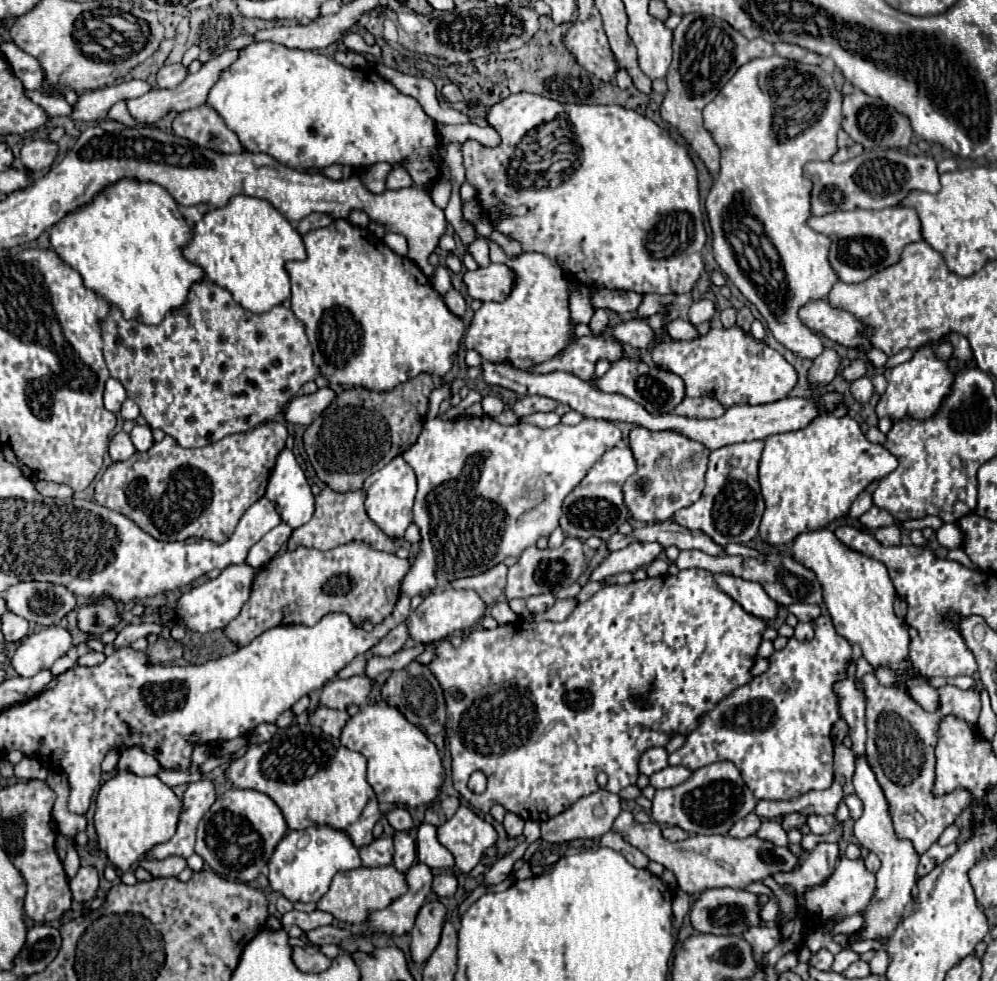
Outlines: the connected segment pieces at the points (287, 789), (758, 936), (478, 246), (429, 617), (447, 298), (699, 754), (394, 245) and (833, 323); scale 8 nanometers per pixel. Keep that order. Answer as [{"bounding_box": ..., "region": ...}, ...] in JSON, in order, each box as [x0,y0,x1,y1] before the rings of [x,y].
[{"bounding_box":[226,723,382,847],"region":[[[308,723],[280,729],[268,743],[248,745],[248,751],[228,765],[226,779],[238,789],[254,789],[266,793],[280,807],[288,829],[302,831],[308,825],[324,823],[346,831],[356,847],[364,847],[374,841],[372,827],[382,817],[376,795],[366,781],[366,757],[362,757],[358,751],[346,749],[336,737],[326,737],[326,733]]]},{"bounding_box":[744,927,782,963],"region":[[[758,927],[758,929],[748,929],[744,933],[744,939],[750,943],[754,959],[758,963],[762,963],[762,957],[782,941],[782,933],[780,933],[780,929],[774,929],[774,933],[772,933],[772,929]]]},{"bounding_box":[468,237,490,267],"region":[[[484,237],[476,239],[476,241],[468,247],[468,251],[472,253],[472,257],[476,259],[476,263],[478,263],[480,267],[490,265],[490,259],[488,259],[488,245],[486,245],[486,239],[484,239]]]},{"bounding_box":[408,589,486,643],"region":[[[444,589],[444,591],[432,591],[424,597],[424,601],[410,613],[408,617],[408,635],[416,643],[428,643],[428,641],[440,641],[454,631],[472,627],[482,615],[486,607],[482,605],[482,599],[474,591],[464,591],[464,589]]]},{"bounding_box":[444,287,467,317],"region":[[[452,287],[449,292],[444,296],[444,302],[448,309],[458,317],[463,317],[467,305],[462,295]]]},{"bounding_box":[670,615,852,801],"region":[[[820,615],[818,619],[814,619],[812,625],[814,625],[814,637],[812,637],[810,641],[798,641],[798,639],[790,637],[790,639],[788,639],[788,645],[786,645],[784,649],[772,653],[772,657],[770,657],[770,669],[768,669],[766,673],[754,677],[752,683],[748,683],[748,685],[744,685],[744,687],[738,687],[732,695],[728,695],[726,699],[722,699],[710,713],[706,713],[706,715],[700,719],[698,729],[694,729],[694,731],[686,737],[686,743],[684,743],[678,751],[674,751],[674,753],[670,755],[670,765],[682,765],[682,767],[694,771],[694,769],[700,769],[700,767],[710,765],[710,763],[716,763],[716,761],[732,761],[732,763],[740,769],[740,773],[742,773],[742,777],[744,777],[744,781],[746,781],[746,787],[754,793],[756,799],[788,801],[788,799],[794,799],[794,797],[798,797],[798,795],[804,795],[804,793],[808,793],[808,791],[812,791],[812,789],[828,789],[828,787],[832,785],[832,781],[834,781],[834,767],[832,767],[834,743],[832,743],[830,733],[832,733],[832,725],[840,719],[840,707],[838,707],[838,695],[834,693],[834,683],[844,681],[844,679],[848,677],[848,675],[846,675],[846,667],[850,665],[850,659],[852,659],[852,645],[850,645],[842,635],[836,633],[830,615]]]},{"bounding_box":[388,233,408,257],"region":[[[392,233],[388,247],[390,247],[394,253],[402,255],[402,257],[408,253],[408,245],[406,245],[406,239],[404,239],[402,235],[398,235],[398,233]]]},{"bounding_box":[798,301,870,349],"region":[[[808,301],[798,311],[798,317],[808,329],[826,335],[832,341],[838,341],[844,347],[850,347],[850,349],[860,345],[870,347],[870,341],[868,341],[870,329],[866,329],[850,313],[832,307],[828,301]]]}]

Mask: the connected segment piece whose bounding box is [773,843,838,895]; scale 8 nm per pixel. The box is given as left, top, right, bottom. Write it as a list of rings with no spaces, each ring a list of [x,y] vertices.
[[[820,843],[804,857],[802,865],[798,865],[794,873],[776,873],[773,878],[779,885],[786,883],[792,885],[796,895],[804,895],[808,887],[822,885],[834,873],[836,861],[838,861],[838,845]]]

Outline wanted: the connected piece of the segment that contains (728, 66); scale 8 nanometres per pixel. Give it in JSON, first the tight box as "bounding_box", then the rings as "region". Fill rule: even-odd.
{"bounding_box":[660,13,774,177],"region":[[[688,13],[682,17],[680,25],[674,29],[674,61],[666,75],[668,93],[660,105],[660,115],[666,123],[676,127],[680,135],[690,143],[690,147],[704,161],[712,177],[720,171],[720,149],[702,125],[702,109],[718,95],[722,85],[750,59],[774,55],[774,45],[762,37],[746,39],[740,31],[728,25],[724,19]]]}

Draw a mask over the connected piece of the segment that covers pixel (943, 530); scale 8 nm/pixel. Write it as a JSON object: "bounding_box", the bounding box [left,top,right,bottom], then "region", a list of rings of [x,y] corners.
{"bounding_box":[936,523,962,549],"region":[[[944,523],[940,527],[940,531],[936,531],[936,537],[938,537],[940,545],[944,545],[946,549],[962,547],[962,531],[958,529],[956,523]]]}

